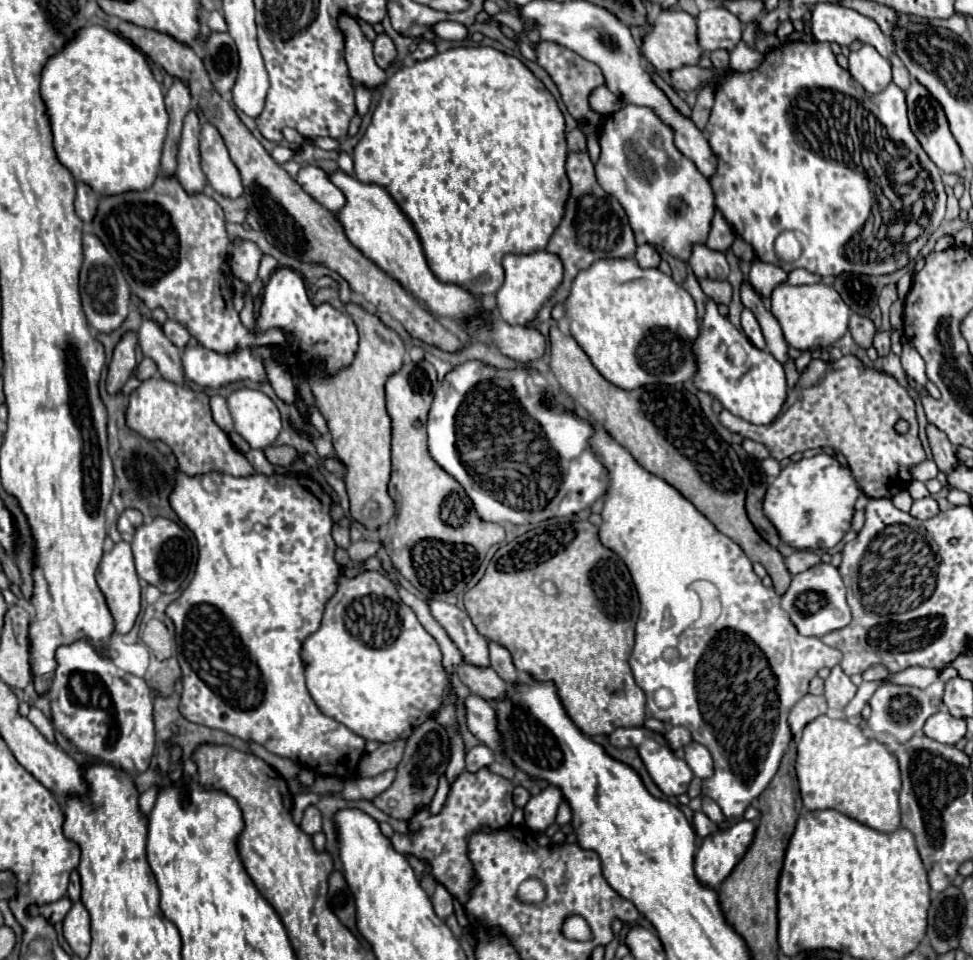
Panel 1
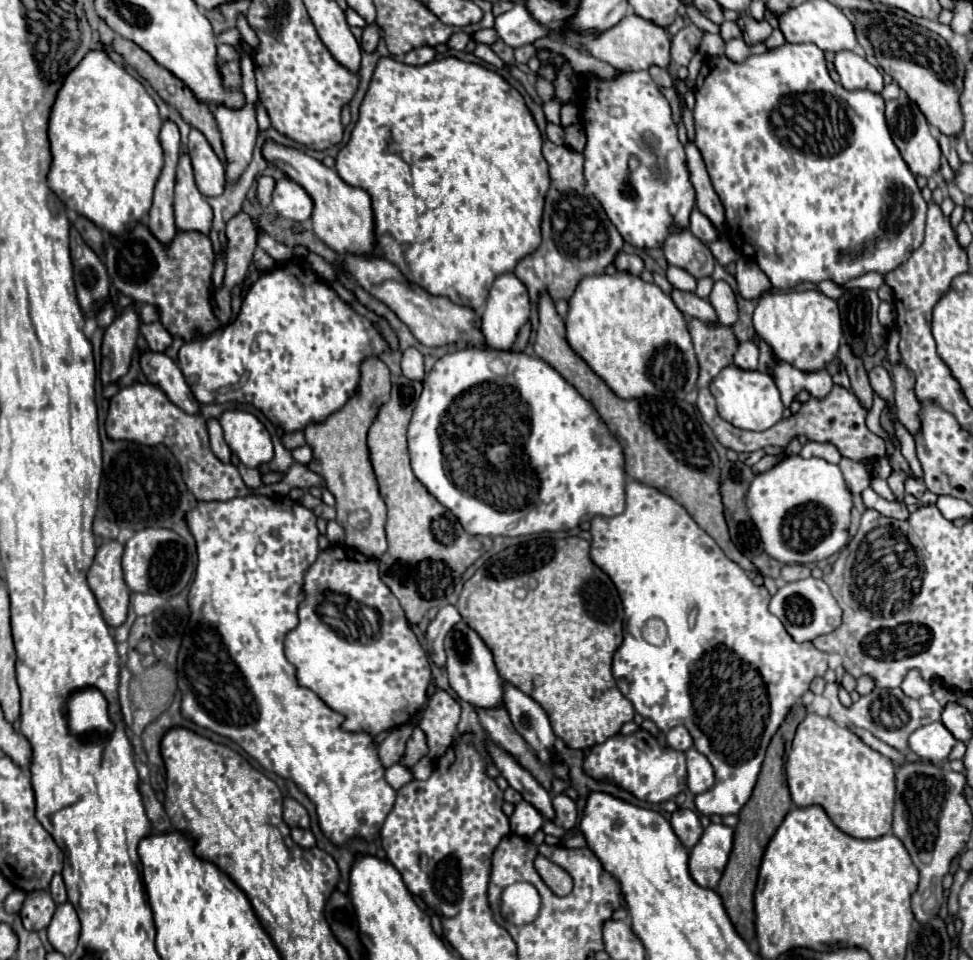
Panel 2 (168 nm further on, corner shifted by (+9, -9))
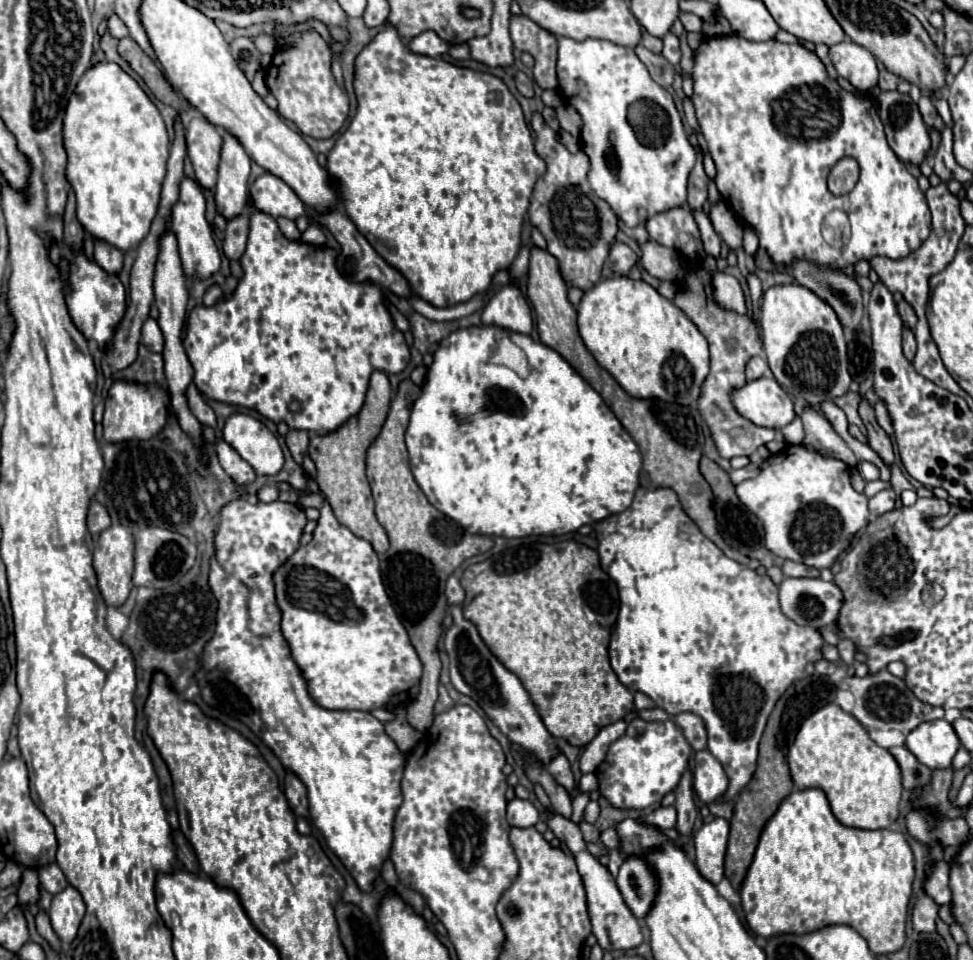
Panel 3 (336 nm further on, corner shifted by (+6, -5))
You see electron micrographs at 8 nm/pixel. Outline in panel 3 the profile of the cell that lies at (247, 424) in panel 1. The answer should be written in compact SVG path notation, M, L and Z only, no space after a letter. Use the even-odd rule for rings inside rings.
M241 412L229 416L223 428L223 438L253 466L257 474L273 476L283 468L285 458L277 438L253 416Z

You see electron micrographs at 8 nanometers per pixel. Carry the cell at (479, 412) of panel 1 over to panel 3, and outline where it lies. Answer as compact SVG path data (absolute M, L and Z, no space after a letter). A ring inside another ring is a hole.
M471 326L457 332L451 332L435 352L435 362L429 366L421 396L417 398L411 422L405 434L407 450L411 456L411 472L419 484L419 488L425 492L429 502L459 522L465 530L471 534L485 534L485 536L505 536L505 538L523 538L523 536L561 536L567 532L575 532L583 524L595 524L611 514L619 514L621 510L629 508L629 502L633 500L633 494L639 486L639 470L641 470L641 454L633 438L627 434L627 430L621 426L621 422L615 418L615 414L609 410L609 406L603 402L603 398L569 366L569 362L559 356L555 350L541 342L533 342L533 346L519 346L529 364L529 376L523 380L513 370L507 370L503 366L489 364L489 350L495 350L495 332L499 328L495 326Z

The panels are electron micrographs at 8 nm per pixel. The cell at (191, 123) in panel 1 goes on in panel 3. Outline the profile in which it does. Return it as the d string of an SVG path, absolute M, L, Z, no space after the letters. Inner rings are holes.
M183 178L179 184L179 198L171 210L173 232L179 242L179 254L183 262L183 272L187 278L209 278L219 270L219 250L215 246L211 226L205 220L205 196L193 178Z

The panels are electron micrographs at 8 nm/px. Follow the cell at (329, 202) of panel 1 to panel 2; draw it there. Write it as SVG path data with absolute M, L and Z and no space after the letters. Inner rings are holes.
M280 178L276 180L274 192L272 192L272 206L274 212L286 220L294 220L294 222L308 222L312 216L312 200L310 196L304 192L302 186L298 186L296 182L288 180L288 178Z

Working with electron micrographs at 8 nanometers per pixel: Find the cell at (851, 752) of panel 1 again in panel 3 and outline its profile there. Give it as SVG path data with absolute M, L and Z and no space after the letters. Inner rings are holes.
M837 704L819 708L801 724L795 742L788 749L787 762L795 788L823 790L841 824L877 830L889 828L897 820L903 784L895 758L877 746L867 730Z

